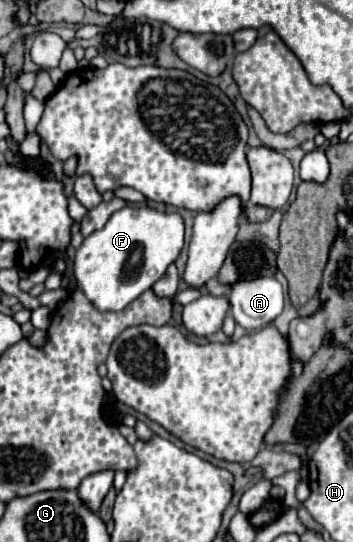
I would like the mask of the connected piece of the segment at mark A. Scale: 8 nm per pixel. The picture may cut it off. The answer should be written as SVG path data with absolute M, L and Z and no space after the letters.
M255 278L233 284L229 302L237 324L245 330L259 330L281 314L285 294L275 278Z

